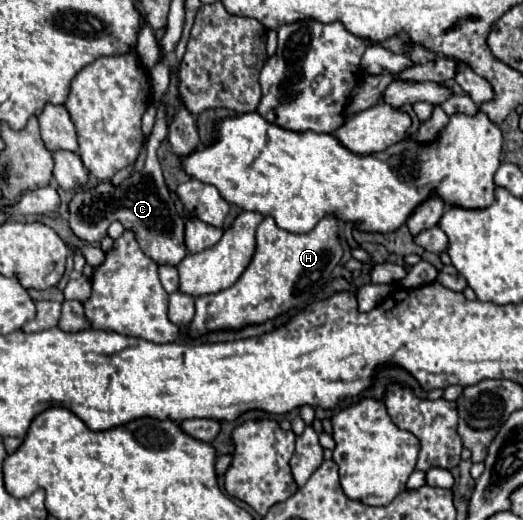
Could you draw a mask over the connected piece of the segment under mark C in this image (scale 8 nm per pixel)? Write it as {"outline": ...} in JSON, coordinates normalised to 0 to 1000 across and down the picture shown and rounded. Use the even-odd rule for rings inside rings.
{"outline":[[[294,192],[294,208],[302,212],[294,250],[279,277],[279,308],[268,331],[256,331],[233,354],[218,358],[210,346],[191,350],[172,365],[149,362],[130,392],[130,427],[138,446],[164,465],[191,465],[207,454],[207,435],[214,427],[229,427],[241,442],[252,442],[272,485],[287,492],[298,508],[329,508],[337,512],[359,485],[352,473],[352,419],[340,412],[333,385],[317,362],[306,312],[298,304],[298,288],[310,269],[321,262],[321,235],[317,235],[317,200],[310,192]]]}

